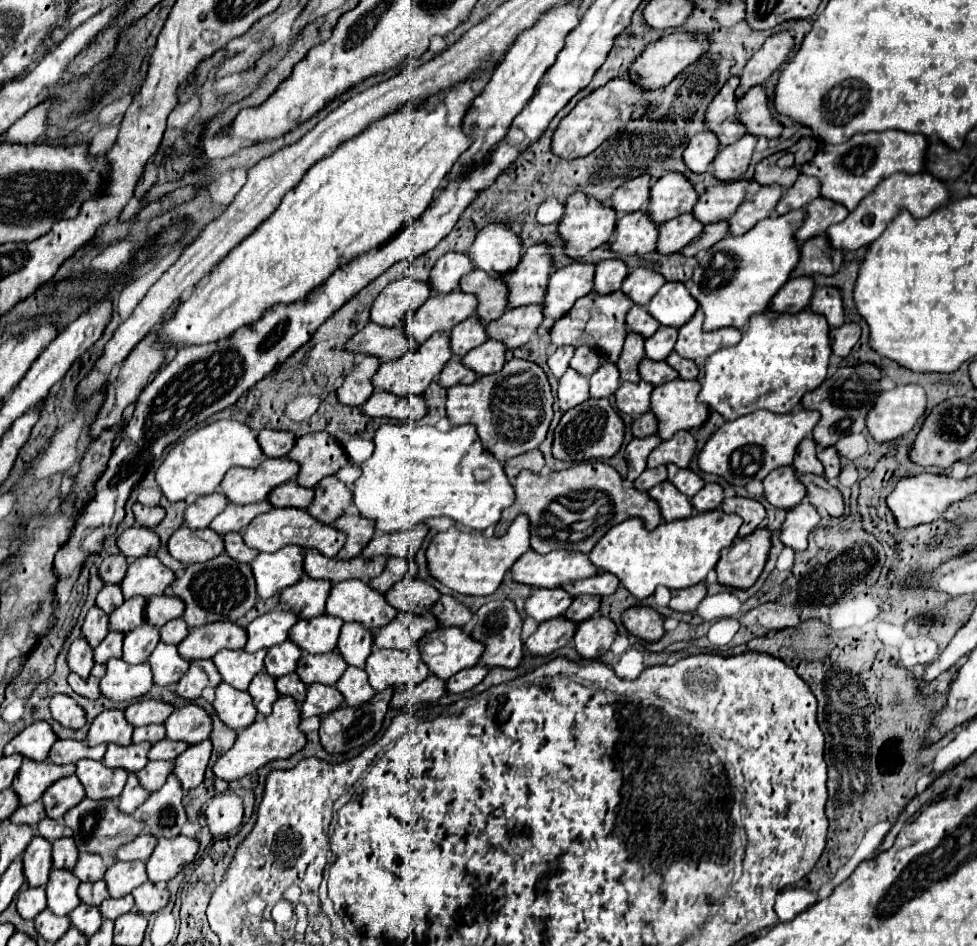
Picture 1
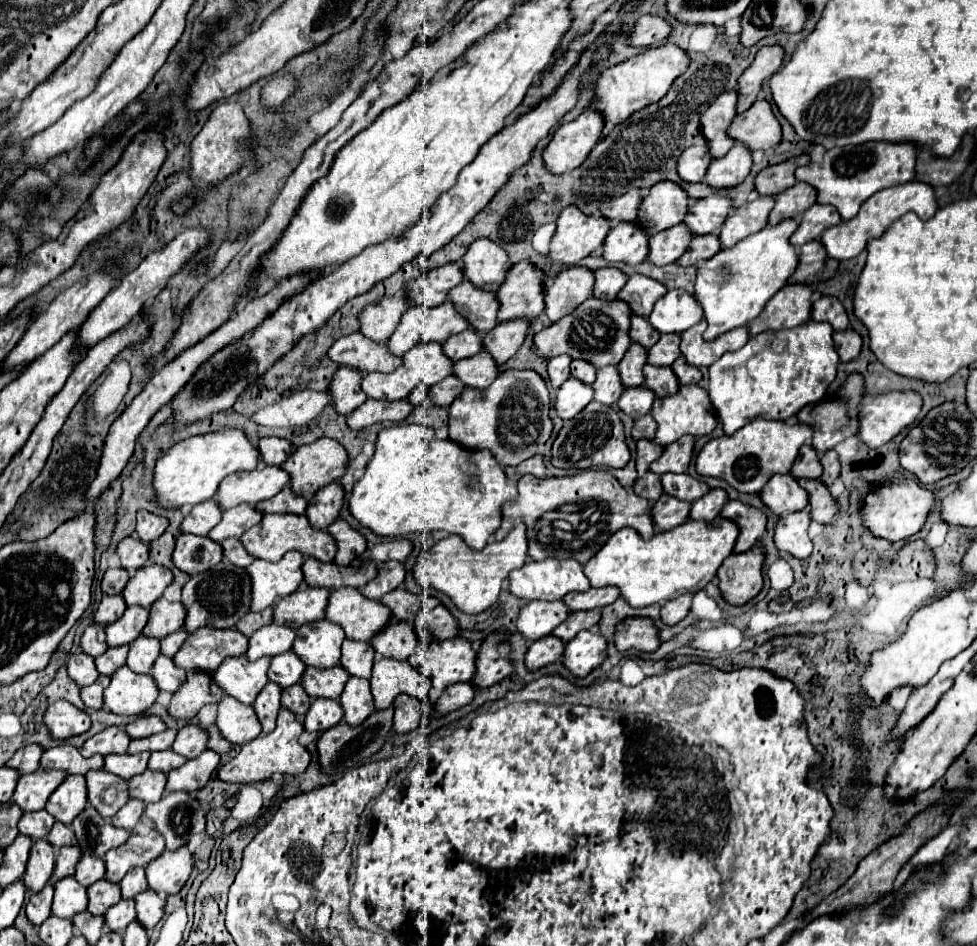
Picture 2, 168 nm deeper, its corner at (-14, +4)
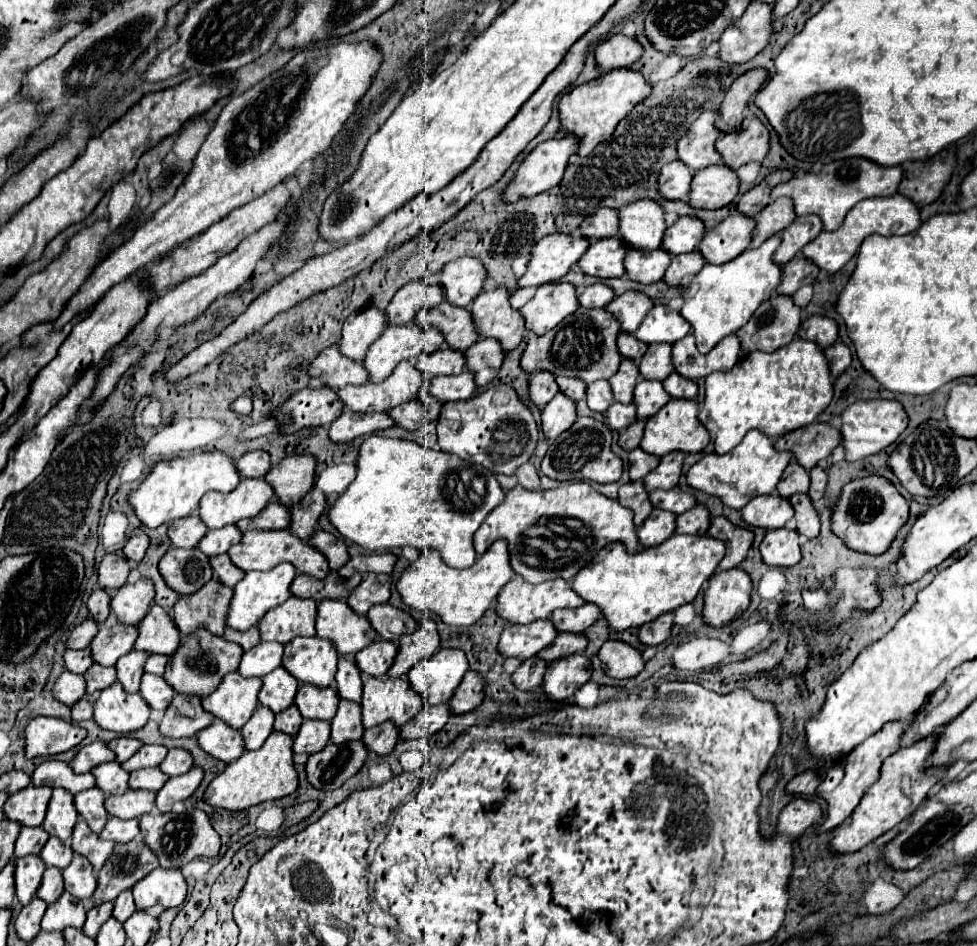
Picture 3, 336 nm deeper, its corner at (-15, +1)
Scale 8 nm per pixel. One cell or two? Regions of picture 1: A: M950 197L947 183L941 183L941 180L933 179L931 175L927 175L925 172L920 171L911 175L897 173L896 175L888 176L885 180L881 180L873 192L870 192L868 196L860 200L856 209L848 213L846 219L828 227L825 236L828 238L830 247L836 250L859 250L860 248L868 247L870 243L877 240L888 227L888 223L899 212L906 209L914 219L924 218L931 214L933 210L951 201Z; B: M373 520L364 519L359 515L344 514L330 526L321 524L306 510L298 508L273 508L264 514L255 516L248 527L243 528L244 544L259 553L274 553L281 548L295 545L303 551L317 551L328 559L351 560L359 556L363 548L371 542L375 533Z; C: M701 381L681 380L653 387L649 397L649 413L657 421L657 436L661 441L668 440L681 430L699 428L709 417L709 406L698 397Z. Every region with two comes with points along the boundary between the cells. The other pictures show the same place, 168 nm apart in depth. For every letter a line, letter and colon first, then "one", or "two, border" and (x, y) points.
A: one
B: two, border (330, 525), (333, 525), (344, 535), (344, 543), (336, 552), (336, 556)
C: one

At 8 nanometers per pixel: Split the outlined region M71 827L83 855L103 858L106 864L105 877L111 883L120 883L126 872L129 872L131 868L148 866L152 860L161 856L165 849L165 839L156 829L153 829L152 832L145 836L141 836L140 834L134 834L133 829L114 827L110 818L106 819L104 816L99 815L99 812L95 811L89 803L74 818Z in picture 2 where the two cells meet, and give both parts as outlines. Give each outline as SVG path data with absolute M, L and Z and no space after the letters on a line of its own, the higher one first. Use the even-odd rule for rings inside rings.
M89 803L86 808L74 818L71 827L75 834L77 845L83 855L93 855L103 858L112 848L124 844L133 833L133 829L117 828L99 815Z
M156 829L145 836L132 833L124 844L112 848L103 856L105 877L111 883L120 883L131 868L148 866L152 860L161 856L164 849L165 839Z

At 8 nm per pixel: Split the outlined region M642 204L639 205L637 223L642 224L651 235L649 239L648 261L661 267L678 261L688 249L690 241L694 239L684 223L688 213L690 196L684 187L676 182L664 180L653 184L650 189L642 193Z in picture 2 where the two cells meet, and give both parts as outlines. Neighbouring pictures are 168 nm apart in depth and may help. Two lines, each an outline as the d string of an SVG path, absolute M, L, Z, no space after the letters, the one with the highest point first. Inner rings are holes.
M670 180L657 182L644 190L642 199L637 223L642 224L650 235L683 222L690 204L686 189Z
M680 222L663 232L650 236L648 261L661 267L678 261L694 239L686 224Z

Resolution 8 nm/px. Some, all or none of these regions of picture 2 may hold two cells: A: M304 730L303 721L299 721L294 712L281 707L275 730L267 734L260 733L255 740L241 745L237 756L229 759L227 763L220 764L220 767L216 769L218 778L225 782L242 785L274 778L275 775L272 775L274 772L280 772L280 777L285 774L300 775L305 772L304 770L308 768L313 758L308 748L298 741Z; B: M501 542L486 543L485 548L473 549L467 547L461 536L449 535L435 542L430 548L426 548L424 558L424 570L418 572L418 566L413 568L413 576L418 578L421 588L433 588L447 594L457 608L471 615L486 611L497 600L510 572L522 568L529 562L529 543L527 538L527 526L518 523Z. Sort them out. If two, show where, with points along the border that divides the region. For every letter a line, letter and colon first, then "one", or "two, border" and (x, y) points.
A: one
B: one

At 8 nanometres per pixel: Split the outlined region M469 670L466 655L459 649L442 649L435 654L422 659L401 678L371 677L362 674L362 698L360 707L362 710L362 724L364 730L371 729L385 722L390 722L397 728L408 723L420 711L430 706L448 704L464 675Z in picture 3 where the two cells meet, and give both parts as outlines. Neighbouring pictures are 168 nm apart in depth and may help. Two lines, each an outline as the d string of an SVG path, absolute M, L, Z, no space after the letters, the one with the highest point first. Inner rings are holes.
M442 649L435 654L422 659L416 663L412 669L406 674L406 679L412 689L417 691L421 698L424 699L427 707L448 704L455 691L458 690L459 684L462 683L464 675L469 670L469 663L466 655L459 649Z
M362 674L362 698L360 699L362 710L362 724L364 730L371 729L385 722L390 722L397 728L401 728L404 723L408 723L420 711L426 709L424 699L412 689L406 676L391 679L389 677L371 677Z

